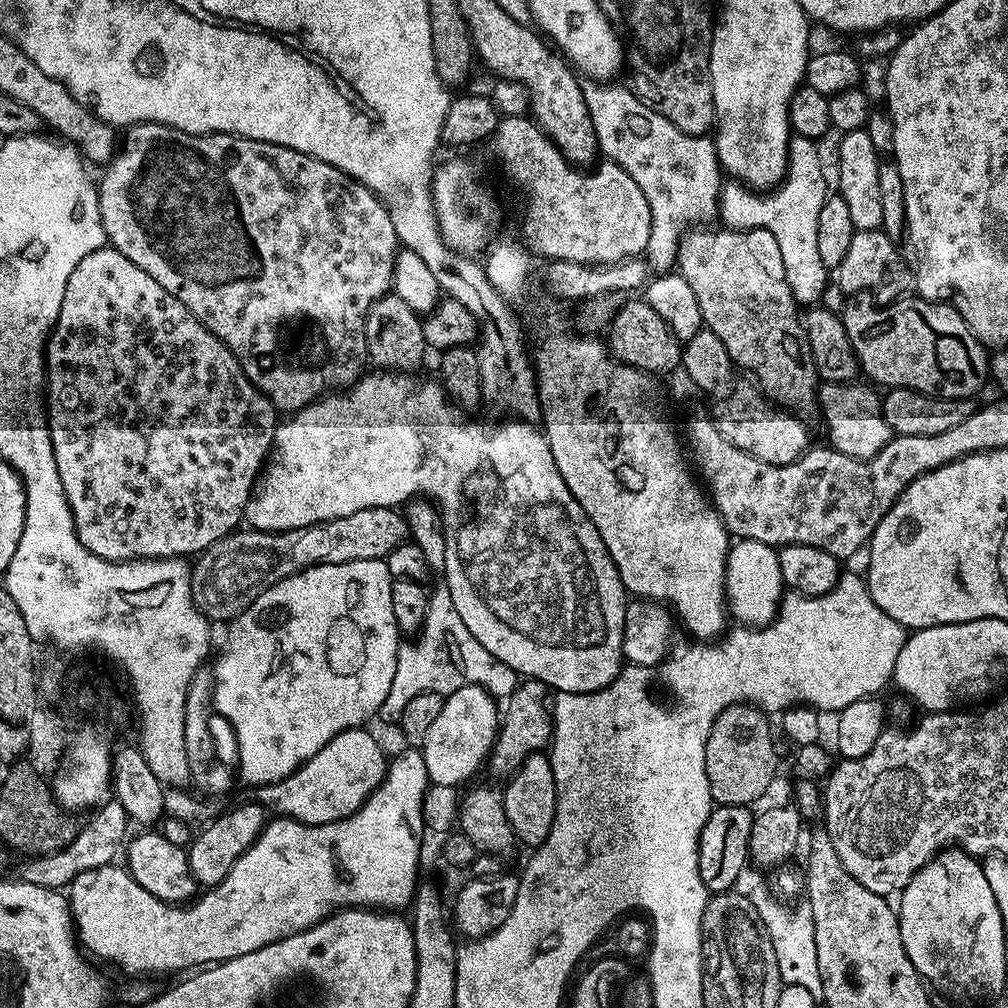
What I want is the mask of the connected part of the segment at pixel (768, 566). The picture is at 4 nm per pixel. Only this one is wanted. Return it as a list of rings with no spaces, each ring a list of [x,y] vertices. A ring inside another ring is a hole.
[[[737,539],[728,552],[728,565],[724,579],[724,595],[728,611],[741,625],[762,628],[776,617],[785,595],[782,570],[778,566],[777,549],[770,544]]]

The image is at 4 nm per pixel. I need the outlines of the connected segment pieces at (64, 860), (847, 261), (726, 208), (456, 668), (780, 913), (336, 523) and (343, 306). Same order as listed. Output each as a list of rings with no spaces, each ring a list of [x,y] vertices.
[[[115,800],[105,801],[94,811],[89,821],[86,820],[80,829],[78,837],[70,846],[55,852],[53,855],[27,857],[22,863],[13,865],[12,876],[15,880],[26,882],[28,885],[40,885],[43,888],[60,890],[71,885],[74,877],[86,870],[109,867],[119,850],[123,849],[130,829],[128,815],[124,808]]]
[[[880,228],[858,230],[846,249],[846,258],[842,258],[842,262],[834,270],[834,282],[845,294],[871,292],[876,298],[907,297],[916,287],[916,277],[913,265],[906,256],[904,261],[903,254],[896,247],[897,241],[891,240]]]
[[[793,135],[788,141],[788,173],[775,190],[750,190],[748,185],[739,182],[728,182],[720,189],[719,219],[723,227],[737,232],[755,233],[755,228],[769,232],[771,243],[778,253],[778,264],[781,264],[784,281],[790,286],[797,305],[816,306],[824,299],[824,292],[830,283],[830,270],[818,255],[818,214],[822,202],[830,195],[828,180],[824,177],[824,160],[820,157],[817,141],[807,140],[805,136]]]
[[[440,586],[436,593],[433,591],[429,595],[424,625],[415,640],[416,644],[404,642],[400,645],[394,682],[390,682],[390,694],[386,694],[386,702],[382,702],[380,707],[381,717],[385,716],[392,722],[399,721],[406,702],[423,692],[447,694],[466,686],[478,686],[494,698],[506,698],[516,689],[516,671],[494,659],[490,650],[486,650],[486,646],[482,646],[482,642],[466,630],[466,622],[458,618],[458,610],[454,610],[447,586]]]
[[[752,890],[749,896],[755,904],[759,917],[767,926],[767,933],[770,934],[771,946],[774,947],[775,958],[778,961],[781,983],[805,987],[816,1001],[823,1001],[824,991],[822,990],[822,978],[818,971],[818,952],[814,941],[812,911],[806,902],[794,908],[786,908],[781,899],[773,893],[770,894],[764,890]]]
[[[367,508],[292,532],[234,531],[195,557],[191,565],[192,603],[210,622],[231,622],[258,594],[295,572],[315,564],[384,560],[410,536],[407,519],[398,513],[396,508]]]
[[[133,124],[125,132],[128,133],[125,136],[123,133],[116,155],[112,157],[112,161],[101,171],[104,173],[101,174],[100,180],[98,176],[100,213],[102,214],[102,224],[107,243],[111,247],[117,248],[122,254],[126,254],[126,258],[130,258],[130,262],[134,262],[134,266],[138,266],[138,270],[146,270],[146,274],[150,274],[150,278],[154,278],[154,282],[158,282],[158,286],[162,286],[162,290],[174,294],[174,298],[178,298],[178,302],[182,302],[182,306],[186,306],[186,310],[190,310],[190,314],[194,314],[194,318],[201,320],[229,348],[234,354],[234,358],[238,358],[246,378],[250,378],[253,386],[264,396],[267,396],[268,400],[281,413],[291,414],[321,399],[325,394],[332,394],[337,390],[344,390],[355,384],[365,371],[364,364],[367,365],[369,363],[368,343],[366,342],[366,330],[364,327],[366,326],[366,318],[368,317],[370,306],[374,306],[374,302],[378,302],[378,298],[387,296],[393,291],[392,279],[394,278],[394,262],[396,261],[398,251],[398,241],[396,239],[396,231],[394,230],[394,222],[390,222],[390,214],[379,196],[367,188],[365,184],[359,184],[353,176],[347,176],[342,170],[338,170],[318,158],[302,154],[298,150],[290,150],[286,146],[278,146],[277,144],[262,142],[261,140],[251,140],[245,136],[231,136],[225,132],[211,132],[205,136],[199,136],[198,134],[190,134],[177,128],[171,128],[165,124]]]

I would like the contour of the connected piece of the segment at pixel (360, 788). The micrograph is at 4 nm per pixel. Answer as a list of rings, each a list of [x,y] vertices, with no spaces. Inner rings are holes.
[[[352,728],[336,735],[316,754],[299,768],[291,772],[286,778],[277,783],[261,785],[258,789],[257,801],[273,815],[300,821],[308,825],[332,824],[334,821],[348,817],[364,804],[374,789],[384,780],[387,772],[388,760],[377,740],[364,728]]]

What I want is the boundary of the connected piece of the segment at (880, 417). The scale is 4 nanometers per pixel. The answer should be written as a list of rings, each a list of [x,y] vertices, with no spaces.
[[[849,382],[846,384],[825,383],[818,392],[818,409],[824,415],[824,424],[828,427],[827,440],[831,447],[837,448],[842,454],[850,454],[854,458],[868,460],[886,442],[892,439],[892,427],[886,422],[882,411],[882,400],[875,396],[867,383]]]

